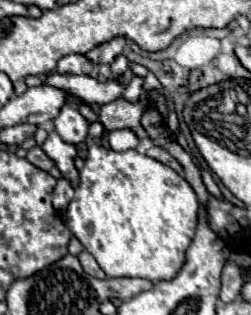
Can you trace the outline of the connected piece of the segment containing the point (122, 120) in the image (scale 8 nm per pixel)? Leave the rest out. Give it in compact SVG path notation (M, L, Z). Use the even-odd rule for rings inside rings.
M158 92L146 94L142 100L138 100L138 104L132 104L124 98L118 98L110 104L104 104L100 108L98 118L108 132L110 130L120 130L120 128L132 128L140 138L148 138L148 134L140 126L140 118L142 118L142 112L144 112L146 104L156 104L160 114L166 118L166 104L164 104L164 98Z

